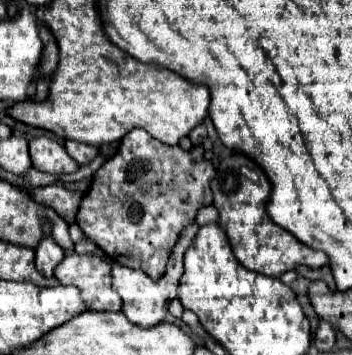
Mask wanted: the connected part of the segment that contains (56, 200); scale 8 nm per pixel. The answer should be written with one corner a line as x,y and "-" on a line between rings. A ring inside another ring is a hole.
47,185
47,187
37,187
29,189
33,199
45,207
55,209
69,225
75,223
75,213
79,209
79,203
83,199
83,191
71,191
65,185

